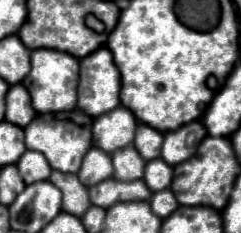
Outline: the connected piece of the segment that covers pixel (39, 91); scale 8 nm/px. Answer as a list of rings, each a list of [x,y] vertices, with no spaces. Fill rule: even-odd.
[[[39,48],[31,52],[31,72],[23,80],[25,88],[33,96],[33,108],[37,112],[67,112],[77,106],[77,80],[79,80],[79,60],[49,48]]]

